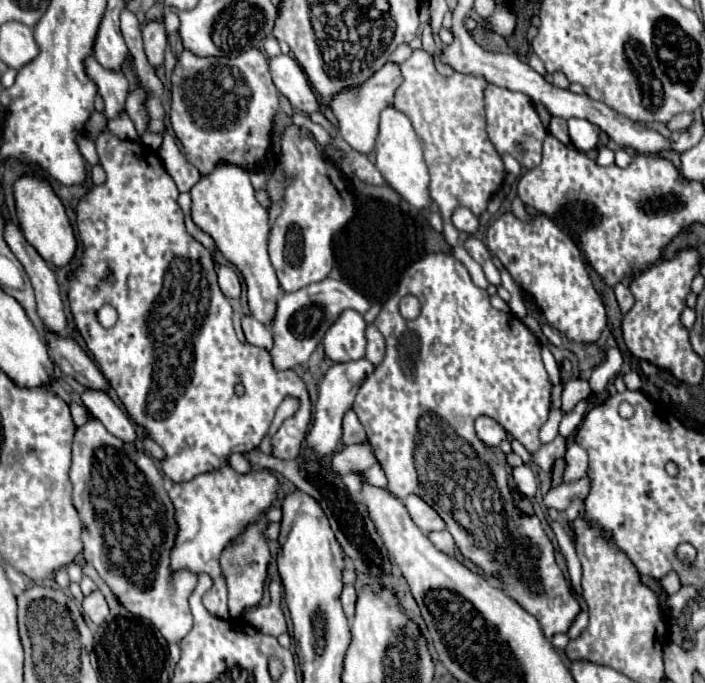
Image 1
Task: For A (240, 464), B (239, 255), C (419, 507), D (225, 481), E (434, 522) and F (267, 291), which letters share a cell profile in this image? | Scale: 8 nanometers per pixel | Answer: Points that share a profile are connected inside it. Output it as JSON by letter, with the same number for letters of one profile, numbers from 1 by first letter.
{"A":1,"B":2,"C":3,"D":4,"E":3,"F":2}

